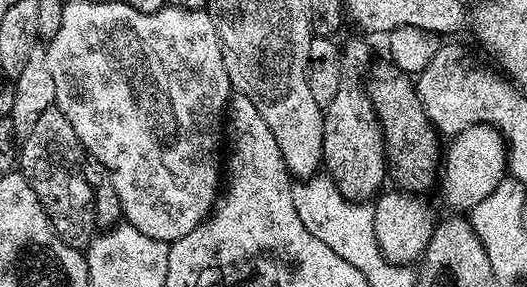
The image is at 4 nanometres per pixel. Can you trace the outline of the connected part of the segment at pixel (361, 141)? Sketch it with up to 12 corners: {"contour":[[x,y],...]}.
{"contour":[[342,46],[323,109],[323,163],[345,199],[367,203],[389,177],[365,84],[371,49]]}

